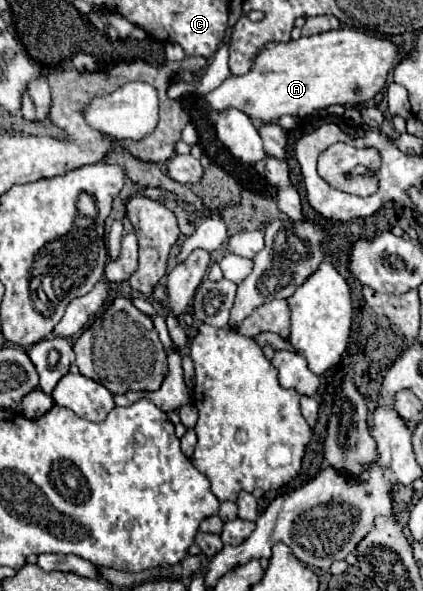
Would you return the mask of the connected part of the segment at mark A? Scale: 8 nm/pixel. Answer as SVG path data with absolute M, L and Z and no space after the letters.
M339 28L313 36L301 36L299 40L289 40L289 42L267 42L255 56L251 70L243 76L229 76L219 88L207 94L207 102L215 112L223 112L227 108L239 108L251 120L263 124L277 122L285 114L303 118L331 104L363 106L367 100L371 100L377 92L385 88L387 76L393 70L393 66L399 62L399 58L401 58L401 50L395 44L355 28Z

